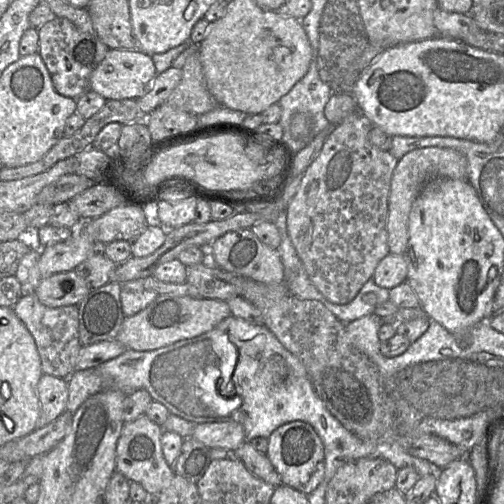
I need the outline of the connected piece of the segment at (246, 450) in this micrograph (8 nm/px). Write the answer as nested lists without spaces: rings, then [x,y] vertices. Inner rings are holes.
[[[245,441],[230,454],[240,460],[246,469],[260,480],[275,487],[282,484],[266,454],[259,453],[249,442]]]

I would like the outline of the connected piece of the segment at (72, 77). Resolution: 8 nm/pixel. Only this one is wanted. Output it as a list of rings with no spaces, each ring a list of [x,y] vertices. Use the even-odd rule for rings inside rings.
[[[56,16],[38,28],[38,33],[38,53],[50,73],[56,92],[73,99],[79,98],[89,90],[90,76],[110,48],[96,34],[79,30],[67,18]]]

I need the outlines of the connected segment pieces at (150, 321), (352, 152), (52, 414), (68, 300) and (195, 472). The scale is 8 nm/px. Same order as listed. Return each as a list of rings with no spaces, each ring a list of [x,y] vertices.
[[[158,295],[145,309],[125,317],[115,340],[126,350],[151,351],[194,338],[232,315],[227,301],[190,296]]]
[[[361,111],[351,115],[342,123],[336,125],[330,135],[326,138],[318,156],[306,169],[296,194],[286,208],[288,233],[309,279],[325,298],[332,303],[339,305],[347,304],[354,299],[364,283],[373,276],[374,270],[380,260],[389,253],[387,244],[388,200],[392,175],[399,160],[389,151],[380,150],[370,143],[368,134],[372,127],[372,123],[363,113],[361,113]]]
[[[43,374],[38,383],[40,415],[36,429],[42,428],[66,410],[68,401],[67,379]]]
[[[76,270],[60,272],[42,278],[34,286],[39,301],[51,308],[78,305],[91,289],[86,280]]]
[[[184,438],[173,470],[176,475],[196,483],[204,475],[210,462],[209,447],[194,438]]]

